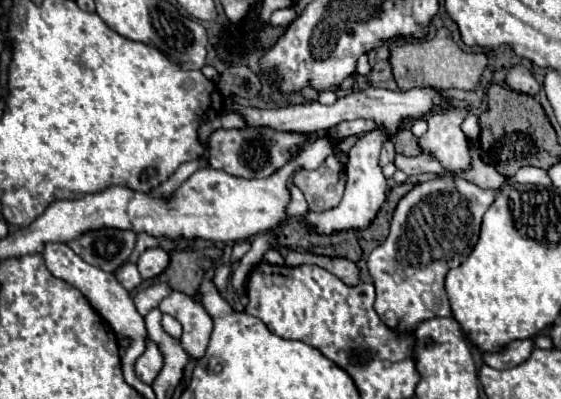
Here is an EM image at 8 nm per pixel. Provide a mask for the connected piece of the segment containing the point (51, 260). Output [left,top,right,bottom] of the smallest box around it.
[41,244,147,378]

